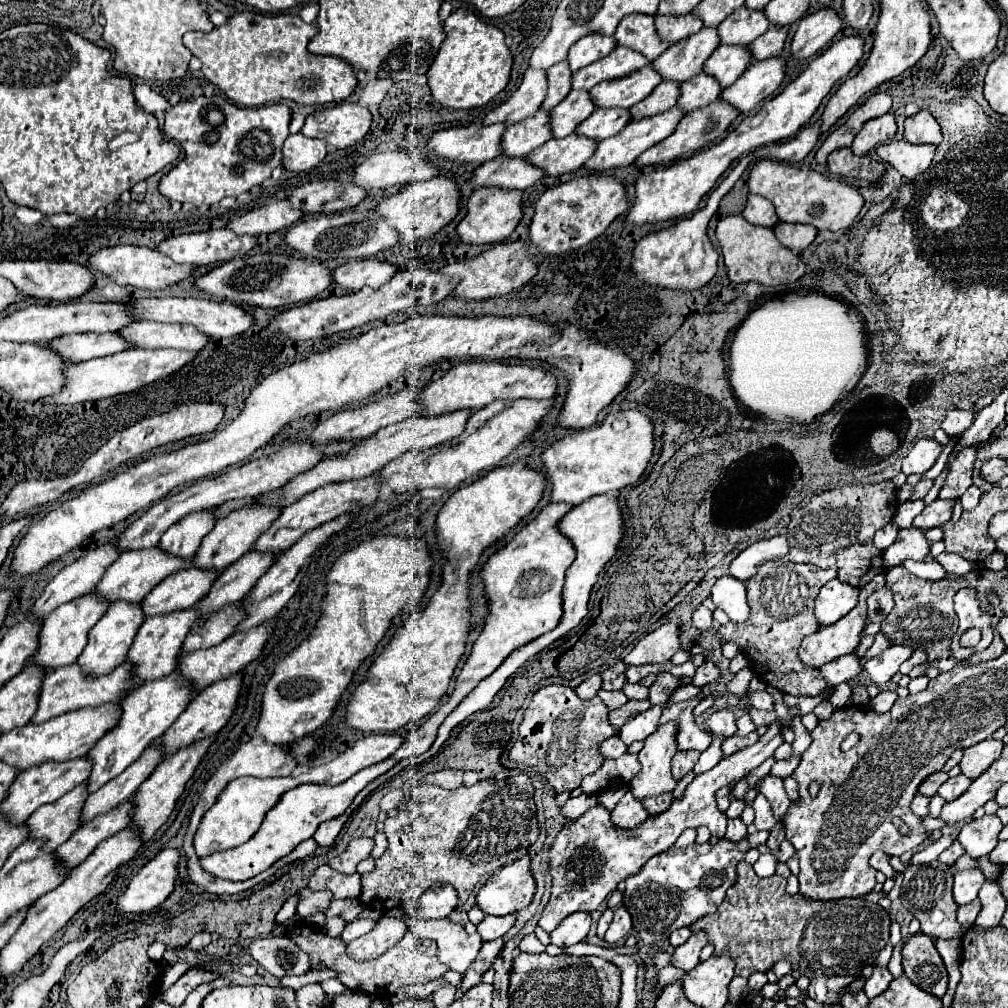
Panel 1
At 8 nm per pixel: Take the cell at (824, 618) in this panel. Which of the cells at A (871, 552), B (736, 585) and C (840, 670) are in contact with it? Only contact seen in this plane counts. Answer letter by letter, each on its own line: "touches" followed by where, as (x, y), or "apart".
A: touches (848, 583)
B: apart
C: apart

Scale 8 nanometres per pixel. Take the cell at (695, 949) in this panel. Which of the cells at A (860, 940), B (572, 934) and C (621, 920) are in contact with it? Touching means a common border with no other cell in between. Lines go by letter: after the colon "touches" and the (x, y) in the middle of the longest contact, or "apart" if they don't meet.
A: touches (704, 931)
B: apart
C: apart

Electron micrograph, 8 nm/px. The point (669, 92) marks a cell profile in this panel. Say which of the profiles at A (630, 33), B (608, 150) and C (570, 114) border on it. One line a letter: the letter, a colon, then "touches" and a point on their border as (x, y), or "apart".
A: apart
B: touches (653, 115)
C: apart

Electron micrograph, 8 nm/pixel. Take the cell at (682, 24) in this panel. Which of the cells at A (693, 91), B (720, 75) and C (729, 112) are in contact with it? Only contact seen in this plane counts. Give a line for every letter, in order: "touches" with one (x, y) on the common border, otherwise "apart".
A: apart
B: apart
C: apart

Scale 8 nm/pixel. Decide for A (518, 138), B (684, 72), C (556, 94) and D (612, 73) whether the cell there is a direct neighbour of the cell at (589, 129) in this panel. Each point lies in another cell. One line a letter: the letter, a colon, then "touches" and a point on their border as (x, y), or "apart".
A: apart
B: apart
C: apart
D: apart

